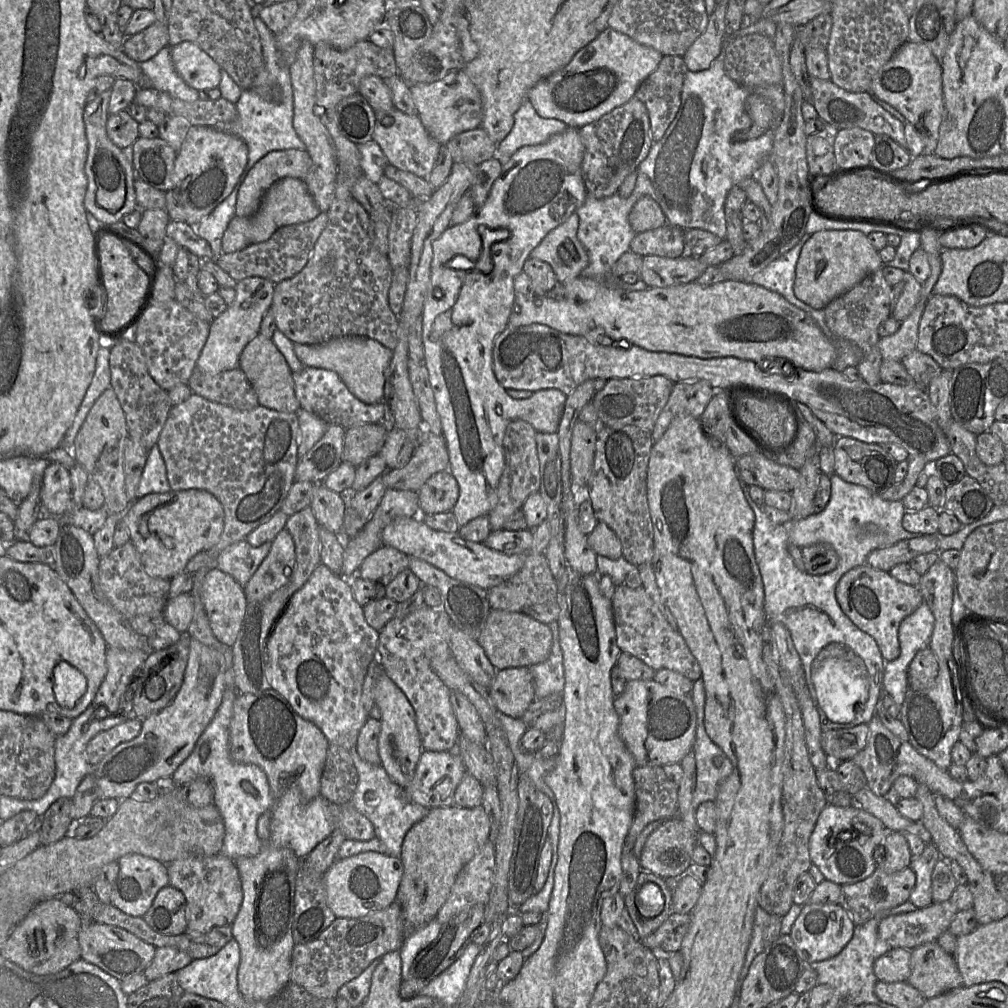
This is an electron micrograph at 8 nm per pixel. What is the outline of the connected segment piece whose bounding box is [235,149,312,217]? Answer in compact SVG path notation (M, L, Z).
M274 150L265 154L250 169L239 188L235 216L254 215L260 207L265 192L275 181L283 177L302 179L311 164L311 158L306 150Z

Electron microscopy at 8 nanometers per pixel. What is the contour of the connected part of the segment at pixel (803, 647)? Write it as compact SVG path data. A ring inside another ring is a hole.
M836 474L830 476L831 498L826 508L806 518L793 520L789 525L776 524L764 513L750 496L745 496L755 514L753 529L754 554L764 586L764 610L767 624L782 623L790 632L795 649L801 659L806 685L819 715L822 731L850 728L860 724L869 724L877 714L877 703L881 697L884 669L883 658L875 639L860 630L842 611L839 606L835 589L841 577L852 568L864 565L868 555L879 548L886 548L895 543L920 537L923 534L911 533L902 526L902 519L907 512L901 501L888 501L866 487L842 480ZM815 544L832 547L838 555L837 567L830 573L813 576L800 571L788 552L788 545L802 549Z

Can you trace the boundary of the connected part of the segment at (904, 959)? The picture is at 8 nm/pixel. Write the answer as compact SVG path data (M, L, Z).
M892 948L874 962L874 973L878 981L887 983L907 982L910 973L911 950Z

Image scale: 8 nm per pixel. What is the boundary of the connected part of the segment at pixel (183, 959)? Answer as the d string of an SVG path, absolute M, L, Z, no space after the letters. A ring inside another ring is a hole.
M174 947L157 948L155 957L150 965L143 971L148 981L164 977L170 973L186 967L193 961L186 952Z

